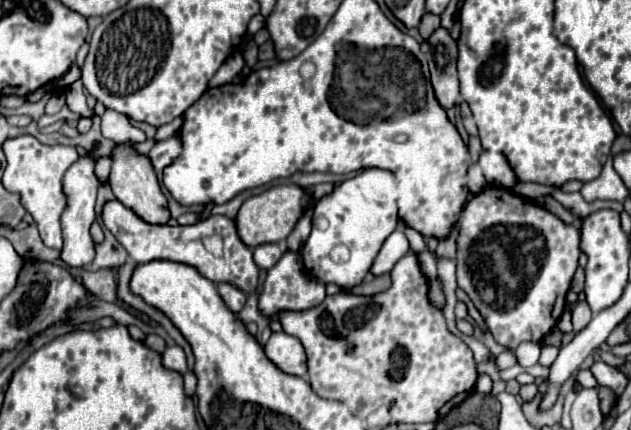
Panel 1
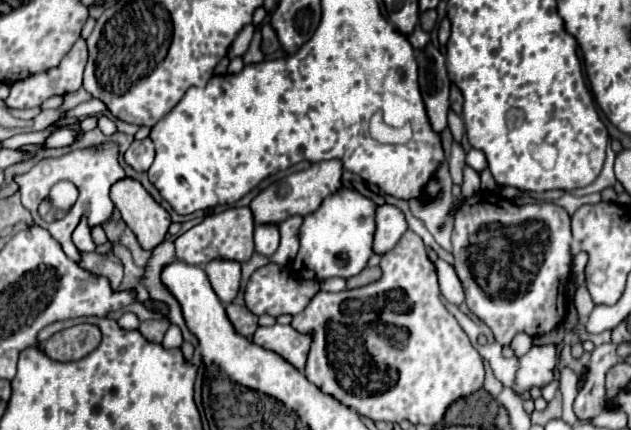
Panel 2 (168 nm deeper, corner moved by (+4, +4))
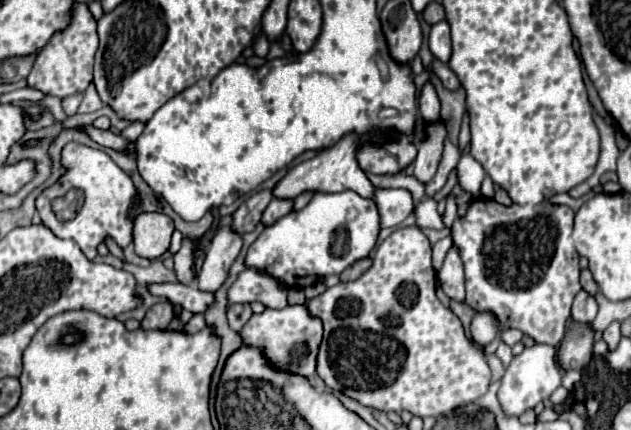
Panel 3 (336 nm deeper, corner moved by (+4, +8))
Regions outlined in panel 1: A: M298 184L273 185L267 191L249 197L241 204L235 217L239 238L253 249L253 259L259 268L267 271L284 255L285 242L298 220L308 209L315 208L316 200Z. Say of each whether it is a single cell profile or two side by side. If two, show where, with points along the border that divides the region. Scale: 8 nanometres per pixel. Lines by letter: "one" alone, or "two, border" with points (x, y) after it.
A: two, border (281, 243), (269, 241), (260, 243), (253, 249)

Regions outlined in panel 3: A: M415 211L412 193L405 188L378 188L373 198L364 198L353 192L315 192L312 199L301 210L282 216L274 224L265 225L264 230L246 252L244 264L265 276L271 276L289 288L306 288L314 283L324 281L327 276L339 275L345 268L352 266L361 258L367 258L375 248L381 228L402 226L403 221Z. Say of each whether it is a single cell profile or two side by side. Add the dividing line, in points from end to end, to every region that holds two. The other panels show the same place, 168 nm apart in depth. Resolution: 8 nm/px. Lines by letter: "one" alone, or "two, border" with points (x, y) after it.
A: two, border (373, 198), (378, 213), (381, 227)

